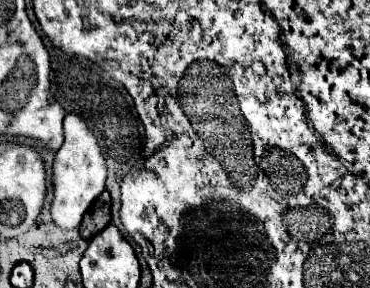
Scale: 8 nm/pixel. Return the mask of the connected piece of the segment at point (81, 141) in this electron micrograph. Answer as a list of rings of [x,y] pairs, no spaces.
[[[69,113],[63,121],[63,129],[65,129],[65,141],[57,151],[53,165],[55,197],[51,203],[51,217],[61,229],[77,229],[83,219],[83,213],[105,189],[107,161],[101,155],[97,137],[91,133],[91,129],[85,125],[85,121],[79,115]]]

